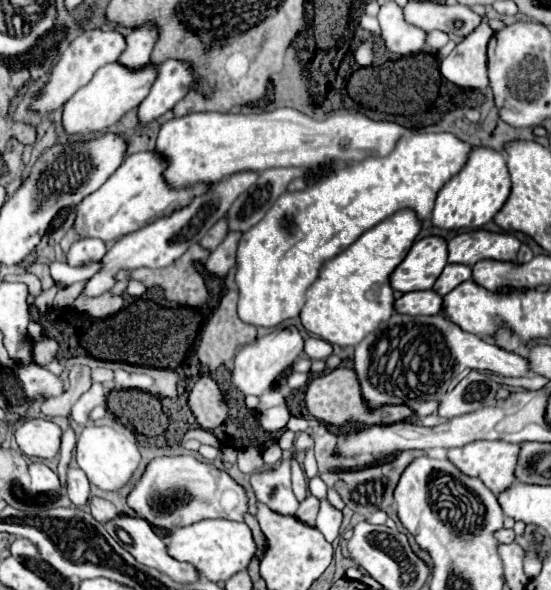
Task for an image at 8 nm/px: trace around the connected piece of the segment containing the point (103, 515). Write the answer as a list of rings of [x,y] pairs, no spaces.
[[[90,498],[88,500],[90,504],[90,514],[98,520],[98,522],[108,522],[108,520],[114,520],[118,516],[118,510],[112,502],[108,500],[102,500],[102,498]]]

